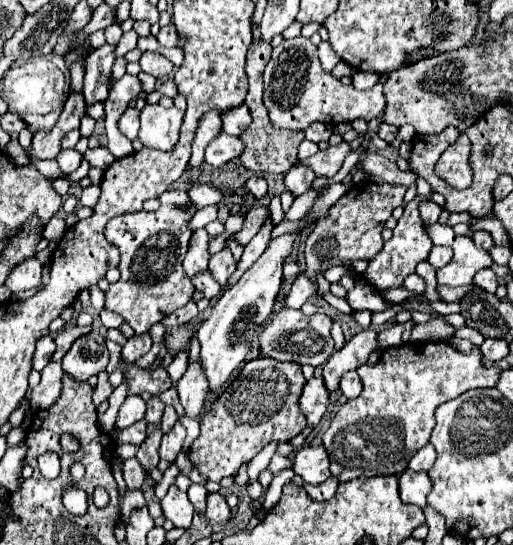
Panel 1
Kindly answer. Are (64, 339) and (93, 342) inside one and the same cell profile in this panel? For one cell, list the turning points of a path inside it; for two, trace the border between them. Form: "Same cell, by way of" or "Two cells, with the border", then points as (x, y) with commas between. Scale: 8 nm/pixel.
Two cells, with the border (62, 363), (66, 351), (69, 351), (73, 342), (80, 338), (80, 335), (88, 334), (94, 329)

